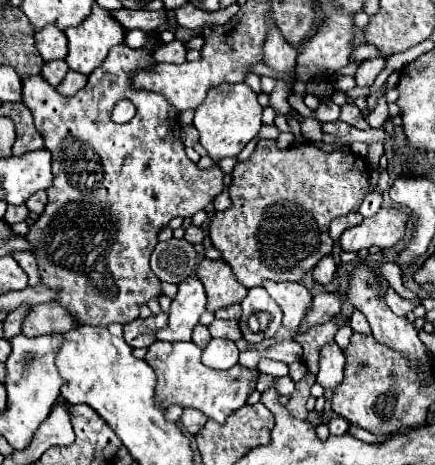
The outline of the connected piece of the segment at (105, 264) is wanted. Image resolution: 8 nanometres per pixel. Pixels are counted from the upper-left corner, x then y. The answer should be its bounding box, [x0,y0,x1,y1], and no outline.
[23,43,223,325]

